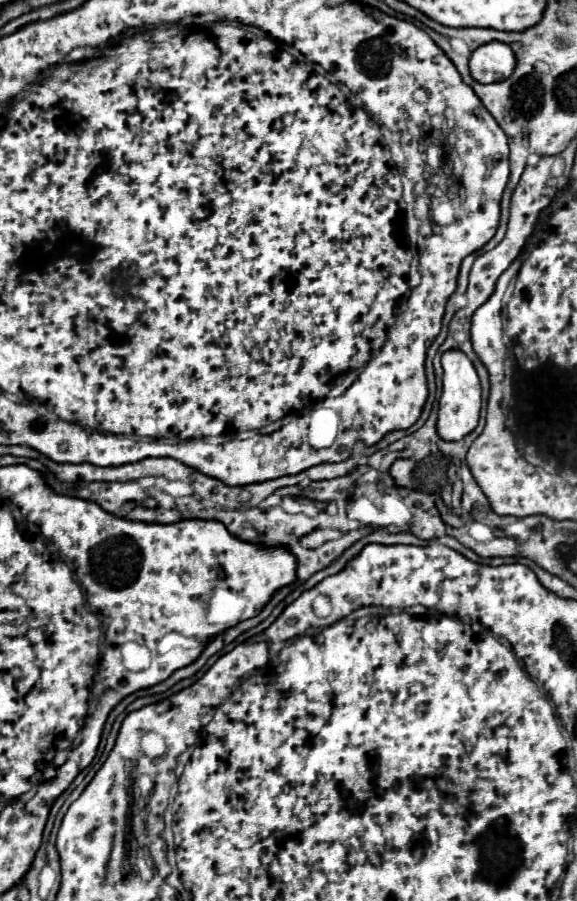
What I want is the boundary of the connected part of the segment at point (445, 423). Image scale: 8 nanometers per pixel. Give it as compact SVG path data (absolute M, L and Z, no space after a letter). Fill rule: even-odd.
M448 350L442 354L442 396L438 402L438 422L436 430L442 440L462 440L470 434L480 418L480 380L478 374L468 360L468 356L460 350Z

